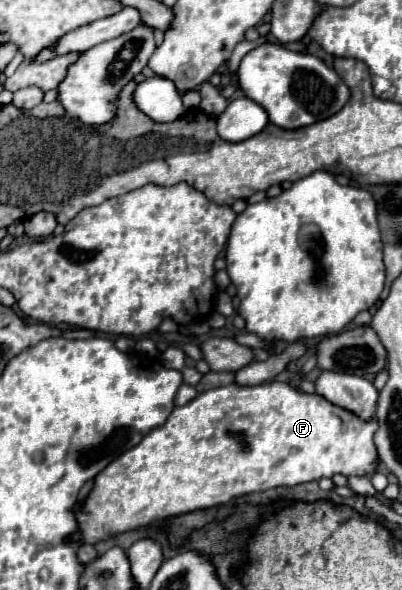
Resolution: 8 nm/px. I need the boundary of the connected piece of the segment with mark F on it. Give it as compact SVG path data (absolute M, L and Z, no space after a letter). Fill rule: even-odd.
M277 380L257 386L229 384L211 388L189 404L175 406L163 426L153 428L137 446L121 454L95 476L87 498L73 506L77 530L65 542L97 544L165 518L227 504L233 498L249 492L261 492L277 486L295 486L309 480L319 480L323 476L371 476L375 472L377 458L373 444L375 430L377 420L363 422L351 412L329 404L319 394L297 392L289 384ZM233 432L245 436L251 448L249 452L243 452L239 440L233 438Z

